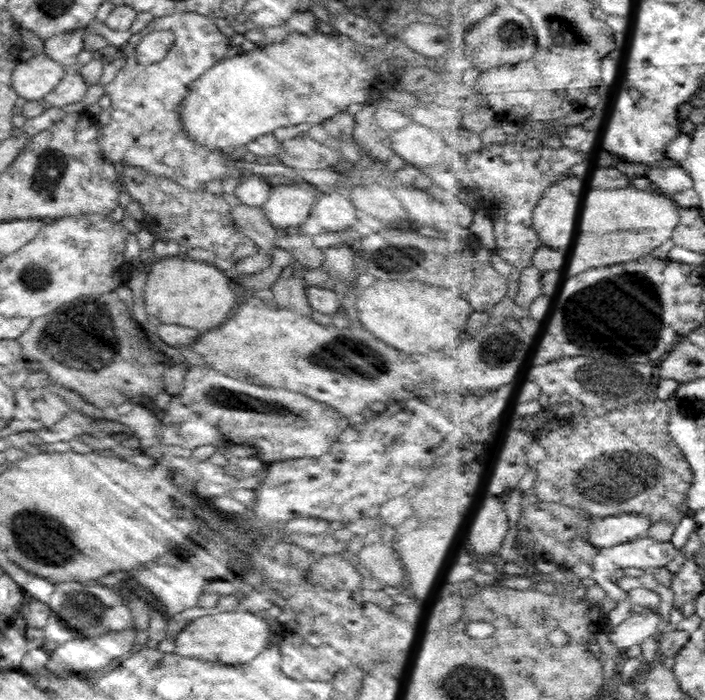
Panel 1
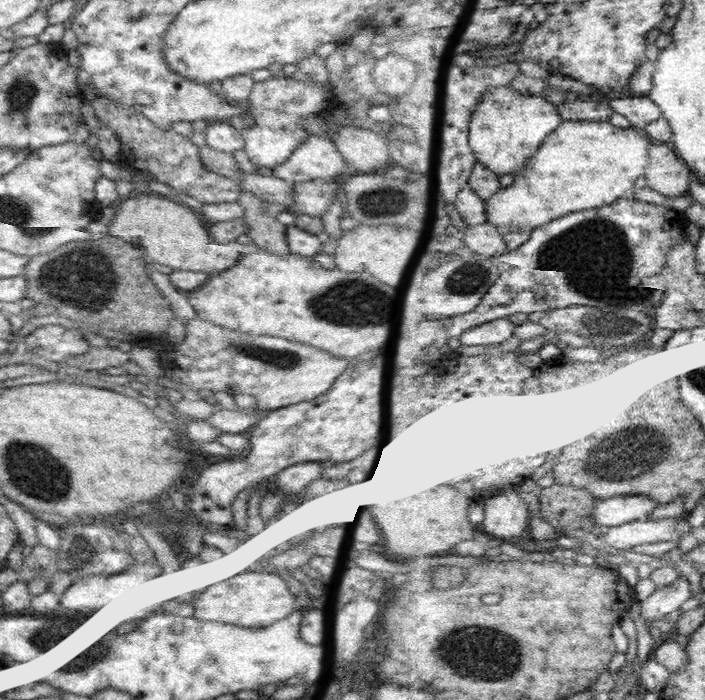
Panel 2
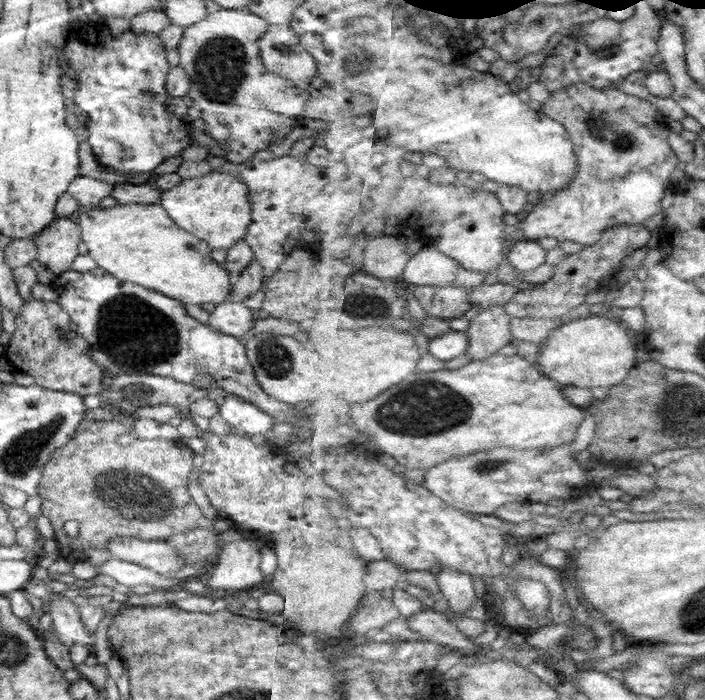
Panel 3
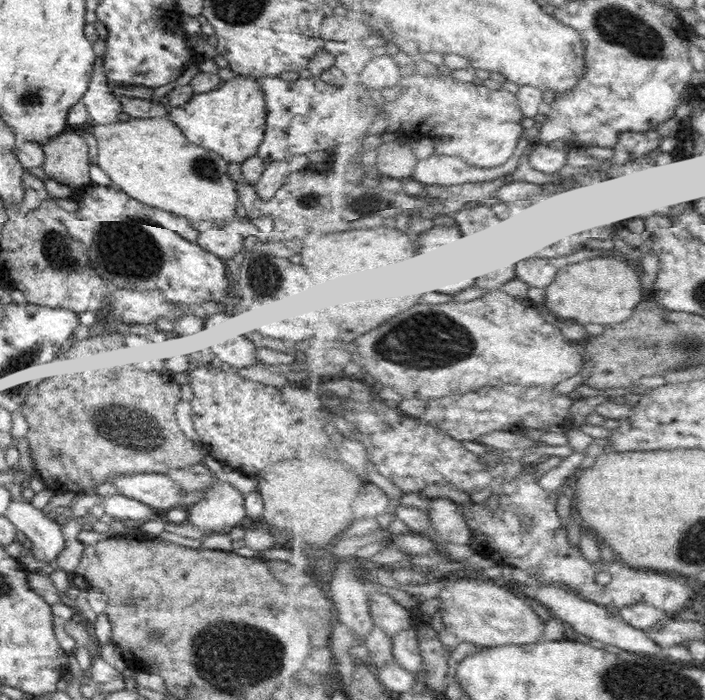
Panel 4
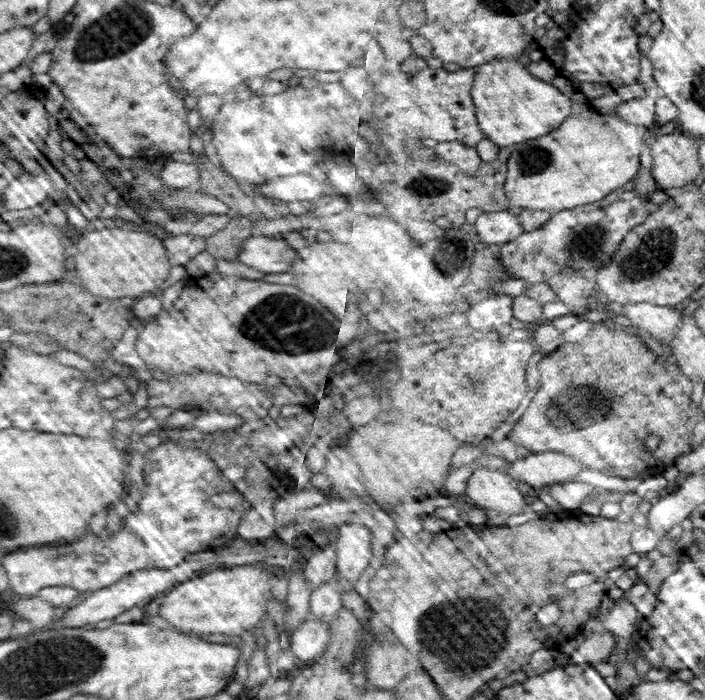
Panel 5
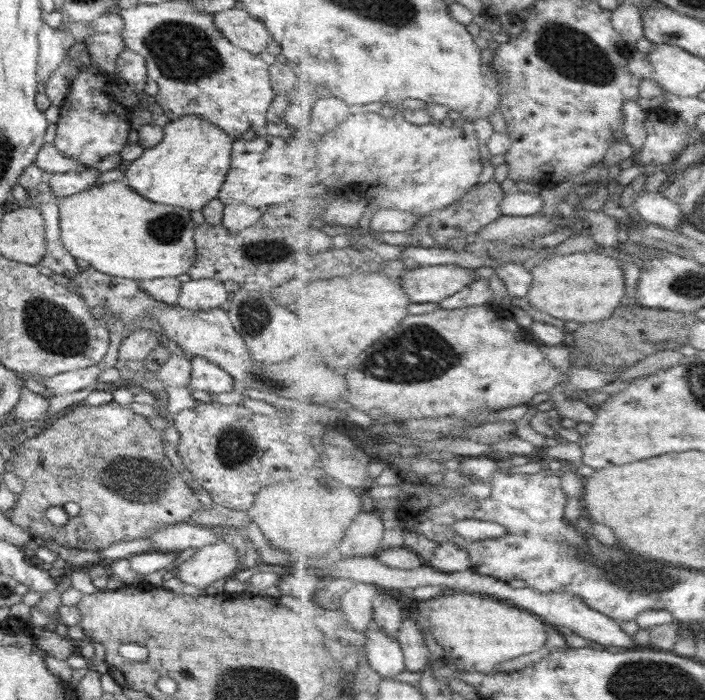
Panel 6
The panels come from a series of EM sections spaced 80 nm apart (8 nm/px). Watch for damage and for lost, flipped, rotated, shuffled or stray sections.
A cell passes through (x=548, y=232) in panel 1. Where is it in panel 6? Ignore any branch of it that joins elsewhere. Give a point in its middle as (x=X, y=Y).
(x=184, y=171)

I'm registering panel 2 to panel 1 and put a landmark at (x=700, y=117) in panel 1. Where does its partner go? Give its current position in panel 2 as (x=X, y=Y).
(x=669, y=44)

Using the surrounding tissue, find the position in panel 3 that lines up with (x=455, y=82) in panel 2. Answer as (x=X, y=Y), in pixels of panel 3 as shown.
(x=264, y=177)

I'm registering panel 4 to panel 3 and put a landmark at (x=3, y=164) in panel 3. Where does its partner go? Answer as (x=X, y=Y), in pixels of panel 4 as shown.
(x=18, y=75)

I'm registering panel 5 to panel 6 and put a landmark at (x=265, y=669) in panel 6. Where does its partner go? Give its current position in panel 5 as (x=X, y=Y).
(x=448, y=603)

